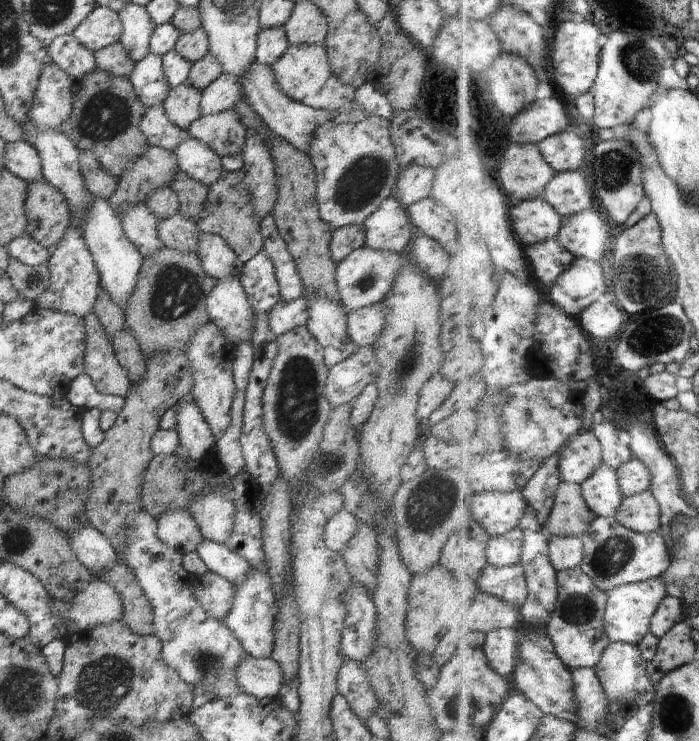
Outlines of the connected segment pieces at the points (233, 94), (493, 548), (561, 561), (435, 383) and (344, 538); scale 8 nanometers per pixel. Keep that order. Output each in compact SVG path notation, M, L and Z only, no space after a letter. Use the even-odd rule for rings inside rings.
M223 72L212 84L202 91L202 115L216 114L222 111L235 109L243 99L241 80Z
M515 528L502 536L494 536L488 545L488 560L492 566L506 568L521 564L524 554L525 532Z
M552 537L550 556L558 571L580 567L586 556L586 548L581 537Z
M441 372L434 374L430 380L420 390L420 398L417 406L417 418L428 418L434 410L440 408L441 404L448 398L449 393L452 392L453 384L442 376Z
M348 509L336 512L324 527L324 544L334 552L341 553L346 550L348 542L356 534L358 520Z

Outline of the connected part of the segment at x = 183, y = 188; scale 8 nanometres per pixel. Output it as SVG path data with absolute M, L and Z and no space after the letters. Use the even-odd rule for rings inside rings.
M184 171L176 172L169 186L178 196L180 213L186 218L197 219L204 208L208 188L205 184L190 178Z

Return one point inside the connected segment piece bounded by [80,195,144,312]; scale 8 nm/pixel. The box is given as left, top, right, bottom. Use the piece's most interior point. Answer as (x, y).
(118, 262)

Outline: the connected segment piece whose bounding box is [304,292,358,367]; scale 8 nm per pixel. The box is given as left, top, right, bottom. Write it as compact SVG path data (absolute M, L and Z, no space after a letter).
M316 292L304 294L308 304L306 328L323 348L324 362L327 367L336 366L352 356L358 346L350 340L347 332L347 311L330 300L328 296L318 296Z

